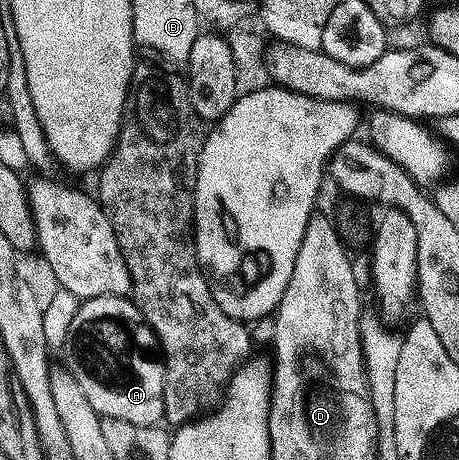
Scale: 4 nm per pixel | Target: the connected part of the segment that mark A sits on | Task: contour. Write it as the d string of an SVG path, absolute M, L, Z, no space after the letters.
M105 295L85 300L79 306L71 331L67 335L64 350L65 370L69 371L76 381L80 381L80 389L84 389L84 397L88 397L88 405L96 409L103 419L119 419L132 421L132 425L157 427L166 418L164 401L166 400L166 365L160 350L160 344L154 330L146 324L146 318L133 298L121 295Z

